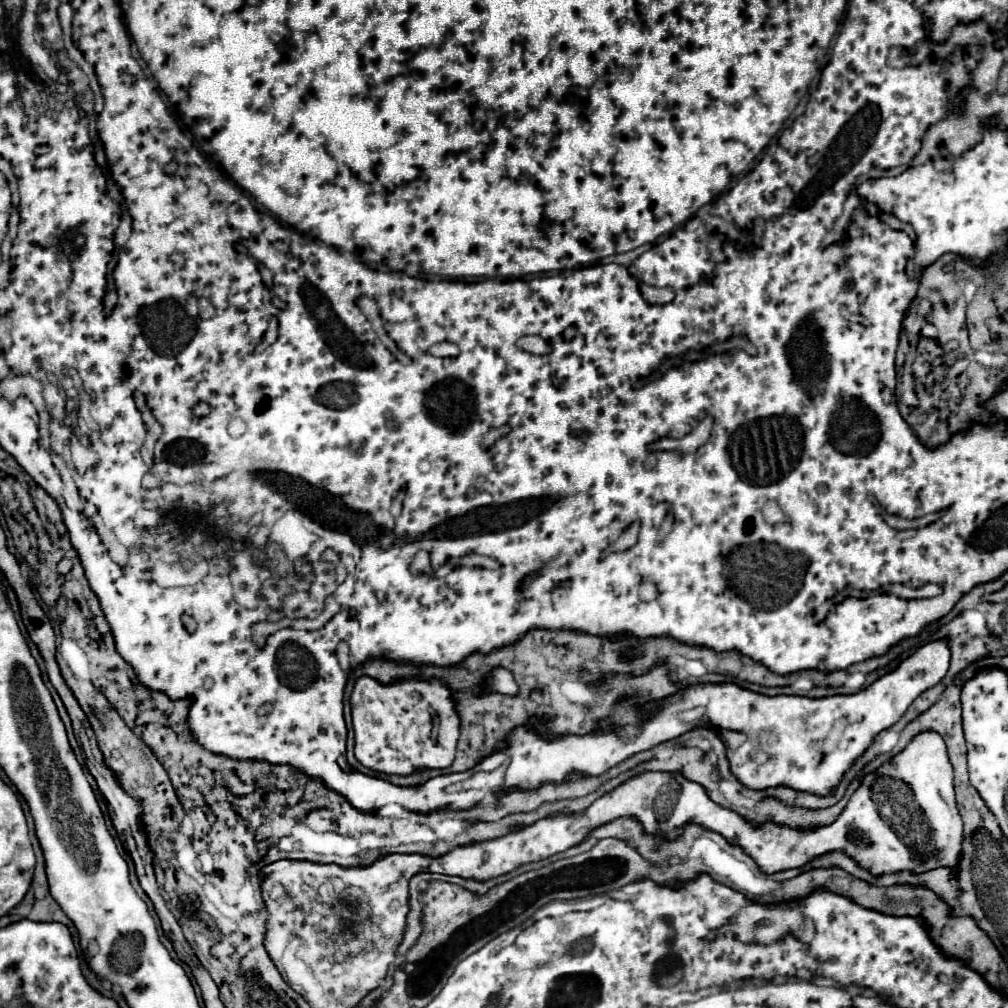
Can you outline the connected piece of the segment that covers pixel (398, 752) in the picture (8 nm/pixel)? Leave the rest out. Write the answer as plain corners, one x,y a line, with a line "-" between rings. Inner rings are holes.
368,676
354,684
350,698
356,760
382,774
408,776
422,768
450,768
458,742
458,716
450,690
438,680
408,680
382,686

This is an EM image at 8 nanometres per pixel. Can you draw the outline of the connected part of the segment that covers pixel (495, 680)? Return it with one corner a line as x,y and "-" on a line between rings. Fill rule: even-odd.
496,668
492,672
492,678
490,678
490,688
494,692
500,692
500,694
516,694
518,692
518,686
514,682
514,678
510,676
510,672
506,672
504,668

